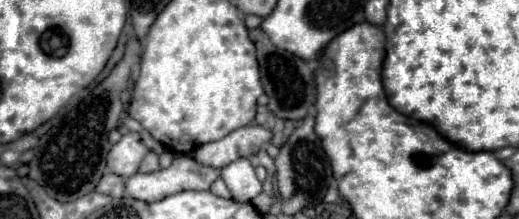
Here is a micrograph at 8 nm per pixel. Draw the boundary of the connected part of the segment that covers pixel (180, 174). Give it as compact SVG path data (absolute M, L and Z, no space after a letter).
M178 156L166 170L130 176L126 192L144 202L158 202L184 190L210 190L218 174L216 168L200 166L190 156Z

